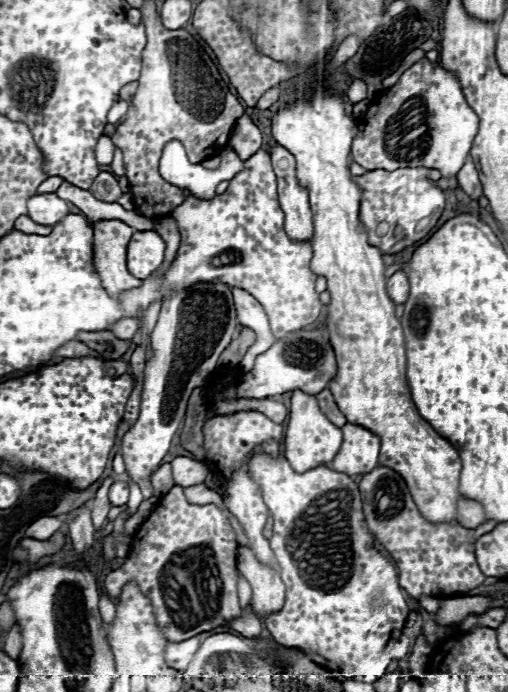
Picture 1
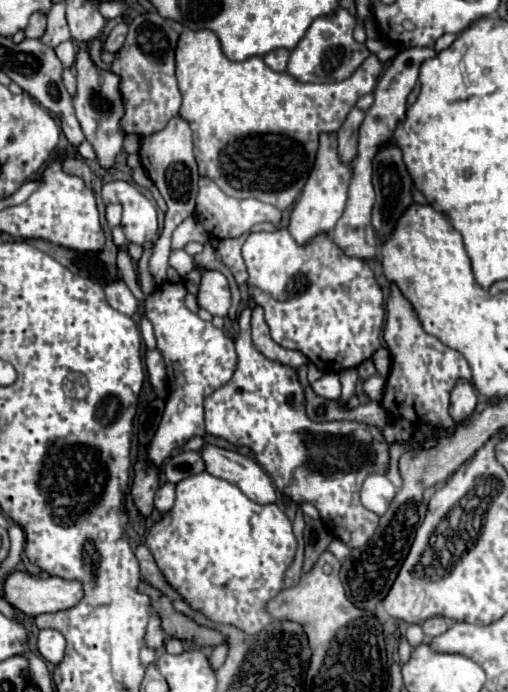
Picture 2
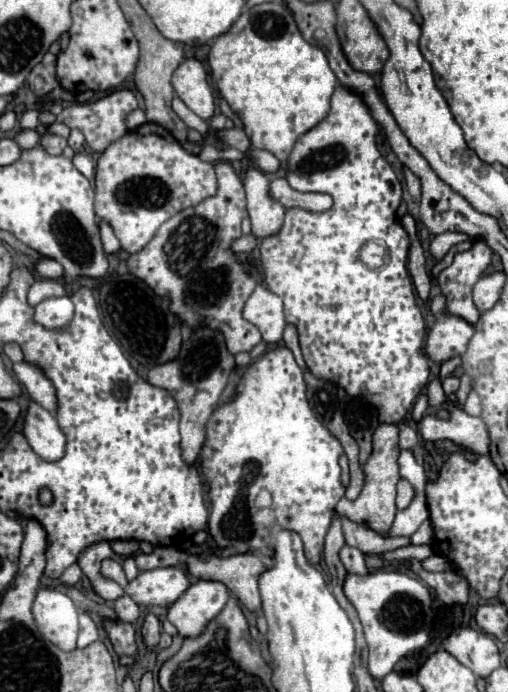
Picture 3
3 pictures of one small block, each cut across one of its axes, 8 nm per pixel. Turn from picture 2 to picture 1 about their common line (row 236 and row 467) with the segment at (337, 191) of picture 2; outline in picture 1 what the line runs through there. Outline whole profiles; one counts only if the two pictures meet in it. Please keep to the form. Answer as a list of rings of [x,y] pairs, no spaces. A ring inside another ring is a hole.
[[[300,390],[294,392],[292,404],[290,404],[290,416],[286,426],[286,438],[284,438],[284,456],[292,464],[296,472],[306,472],[308,468],[316,468],[322,464],[330,464],[340,450],[342,444],[342,430],[334,426],[318,408],[318,400],[310,394],[304,394]]]

